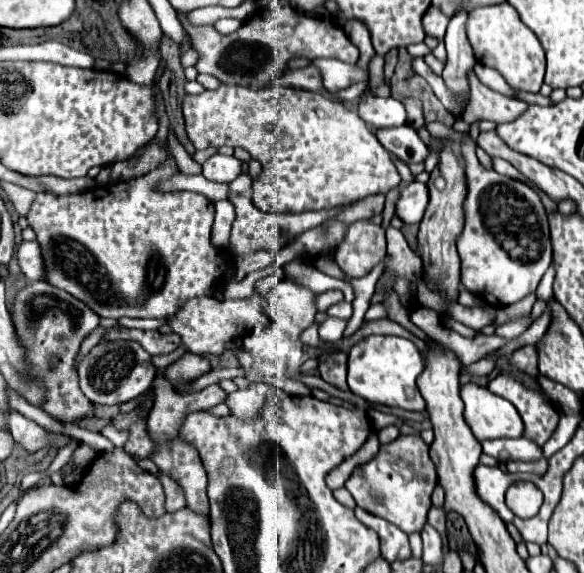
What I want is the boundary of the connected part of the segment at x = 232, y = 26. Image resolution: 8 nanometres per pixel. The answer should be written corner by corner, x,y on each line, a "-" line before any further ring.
219,19
217,23
215,23
215,29
219,31
219,33
233,33
233,31
237,31
241,27
241,21
237,21
237,19

